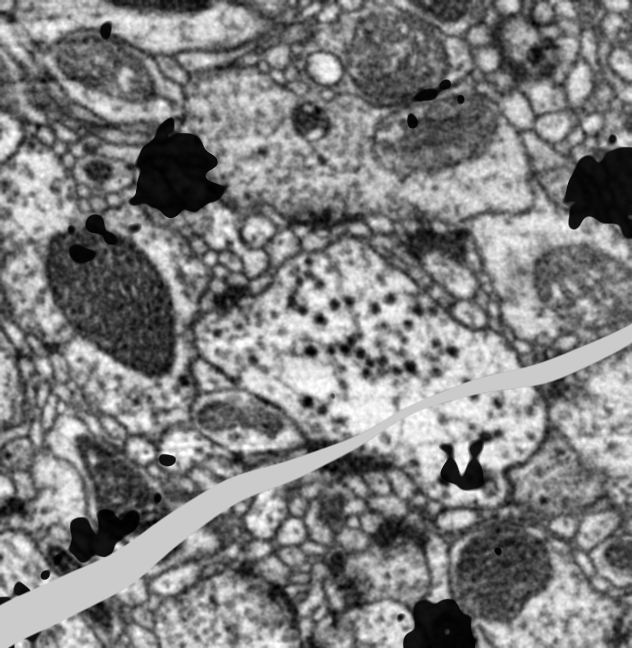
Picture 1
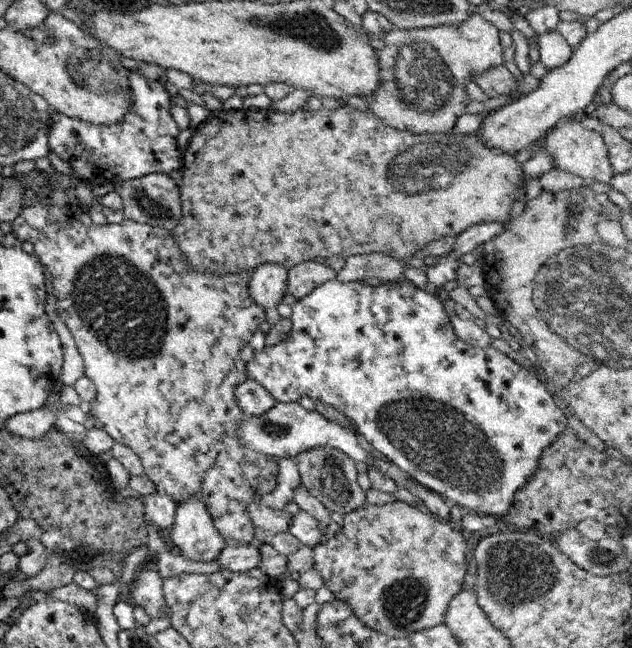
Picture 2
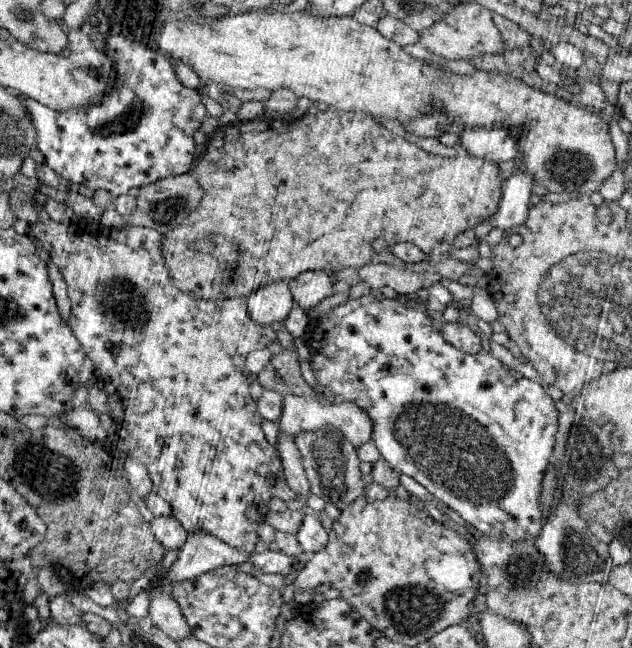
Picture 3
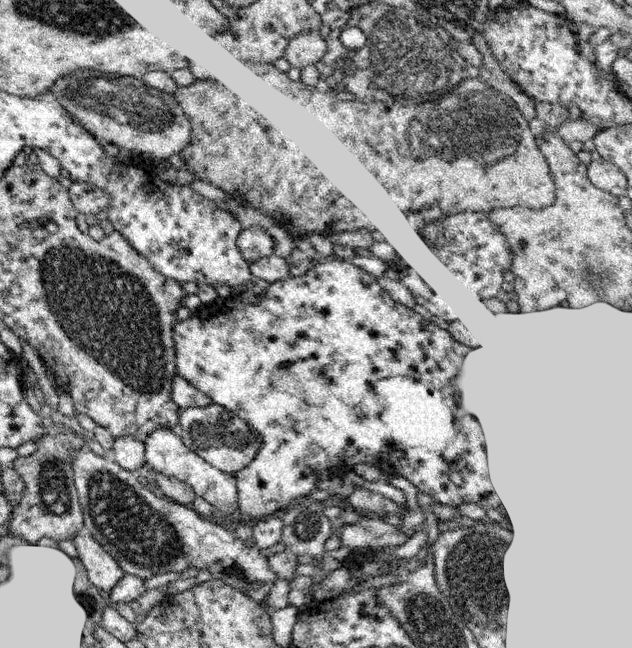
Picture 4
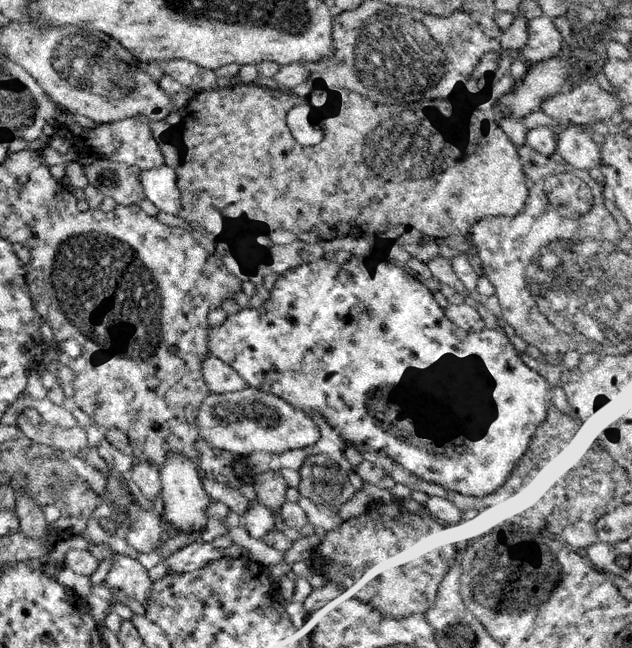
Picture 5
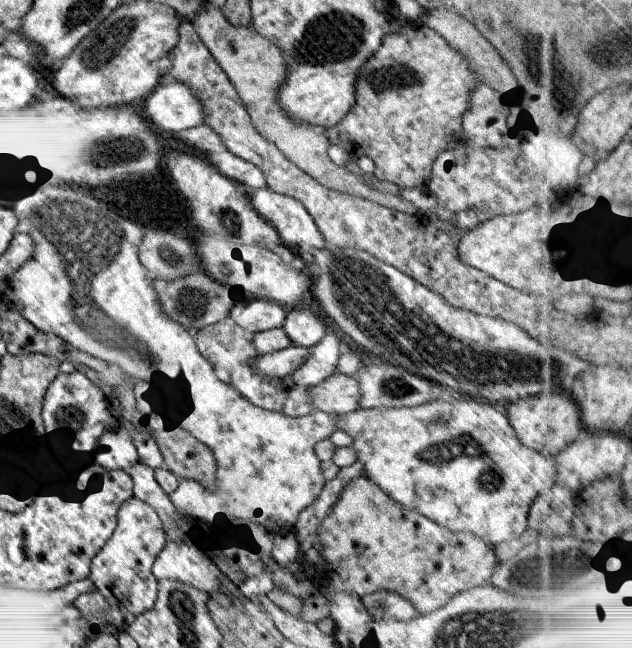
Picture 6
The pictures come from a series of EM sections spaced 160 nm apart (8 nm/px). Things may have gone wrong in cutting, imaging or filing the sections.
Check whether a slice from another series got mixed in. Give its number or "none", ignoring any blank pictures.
6

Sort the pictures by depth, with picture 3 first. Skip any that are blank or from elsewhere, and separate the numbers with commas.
3, 2, 5, 1, 4

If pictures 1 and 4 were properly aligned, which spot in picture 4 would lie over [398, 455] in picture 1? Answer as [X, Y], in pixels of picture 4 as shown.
[392, 455]

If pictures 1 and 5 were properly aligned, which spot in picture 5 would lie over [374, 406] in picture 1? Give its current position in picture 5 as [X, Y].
[365, 396]

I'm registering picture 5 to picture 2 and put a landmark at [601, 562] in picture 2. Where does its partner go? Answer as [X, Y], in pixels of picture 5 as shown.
[605, 567]

